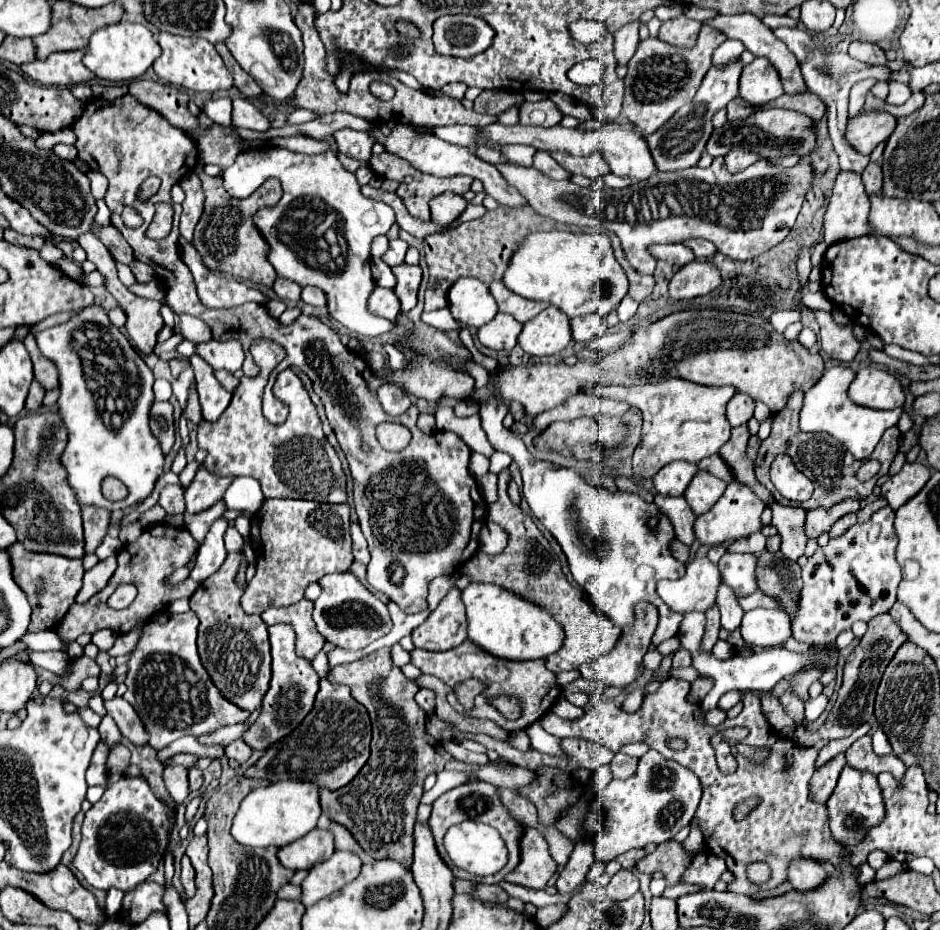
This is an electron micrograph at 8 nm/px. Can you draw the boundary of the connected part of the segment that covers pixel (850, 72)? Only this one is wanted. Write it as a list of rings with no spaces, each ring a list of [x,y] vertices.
[[[777,28],[775,36],[787,44],[787,48],[797,56],[799,64],[801,64],[801,72],[805,78],[805,84],[809,90],[813,90],[813,94],[817,94],[817,98],[821,98],[821,102],[825,102],[825,116],[827,116],[827,126],[829,126],[829,136],[833,140],[835,152],[839,156],[839,164],[841,170],[847,172],[857,172],[861,174],[869,162],[867,156],[861,156],[859,152],[855,152],[847,140],[845,140],[845,122],[847,122],[847,98],[849,98],[849,90],[855,82],[863,80],[863,78],[875,78],[875,80],[885,80],[891,70],[885,66],[871,66],[871,64],[863,64],[853,60],[849,54],[823,54],[815,40],[811,38],[811,34],[807,34],[801,28]]]

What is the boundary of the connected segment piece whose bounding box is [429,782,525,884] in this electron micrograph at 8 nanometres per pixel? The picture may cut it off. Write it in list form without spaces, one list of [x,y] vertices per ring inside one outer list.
[[[469,782],[469,784],[463,784],[463,786],[457,786],[445,794],[441,794],[435,802],[433,802],[433,812],[431,812],[431,818],[429,818],[429,826],[433,830],[433,836],[435,836],[435,842],[437,842],[437,848],[439,848],[439,854],[441,858],[445,858],[445,848],[443,848],[443,836],[447,832],[449,826],[453,824],[459,824],[463,820],[475,820],[475,822],[483,822],[483,824],[489,824],[493,826],[501,838],[505,840],[507,844],[507,850],[509,850],[509,864],[499,870],[497,874],[489,876],[489,884],[497,884],[503,880],[503,874],[511,872],[517,864],[519,864],[519,856],[521,856],[521,850],[519,850],[519,842],[521,842],[521,834],[523,834],[523,828],[525,824],[517,818],[513,818],[513,814],[509,814],[509,810],[505,810],[505,806],[501,806],[501,798],[497,794],[497,786],[489,784],[489,782]]]

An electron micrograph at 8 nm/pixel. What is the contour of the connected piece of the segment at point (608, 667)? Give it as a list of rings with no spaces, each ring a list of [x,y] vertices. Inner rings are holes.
[[[637,602],[637,606],[633,606],[633,616],[635,616],[633,624],[623,628],[615,650],[611,650],[609,654],[605,654],[593,662],[585,662],[579,666],[579,672],[583,678],[599,680],[599,682],[605,682],[607,686],[615,686],[615,688],[627,688],[631,682],[637,680],[637,674],[643,664],[643,656],[651,644],[651,636],[657,626],[657,608],[649,602]]]

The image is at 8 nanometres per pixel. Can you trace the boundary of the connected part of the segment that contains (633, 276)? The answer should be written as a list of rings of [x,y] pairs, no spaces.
[[[623,254],[623,270],[625,270],[627,278],[629,278],[629,296],[633,300],[637,300],[637,302],[645,300],[651,294],[653,286],[655,286],[653,276],[645,276],[645,274],[639,274],[637,270],[633,270],[631,264],[625,260],[625,254]]]

